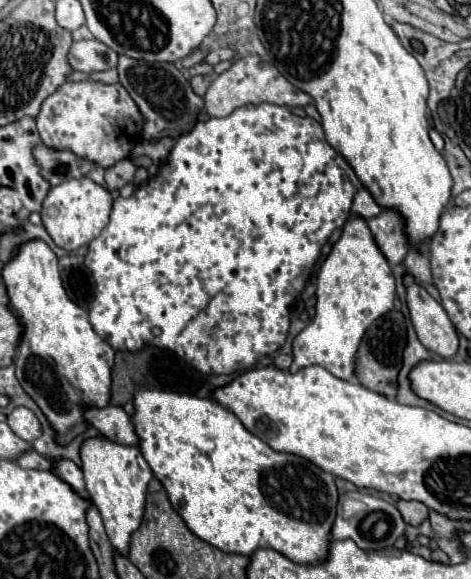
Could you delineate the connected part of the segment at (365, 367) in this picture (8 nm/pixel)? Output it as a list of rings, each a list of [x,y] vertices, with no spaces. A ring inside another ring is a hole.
[[[392,310],[392,312],[384,314],[382,320],[374,322],[360,342],[358,356],[356,356],[356,378],[358,378],[358,382],[362,386],[366,386],[374,392],[380,392],[380,394],[388,396],[390,400],[394,400],[396,390],[398,390],[398,372],[402,368],[404,348],[406,348],[406,320],[404,320],[402,312]],[[380,326],[382,326],[382,336],[380,336]]]

